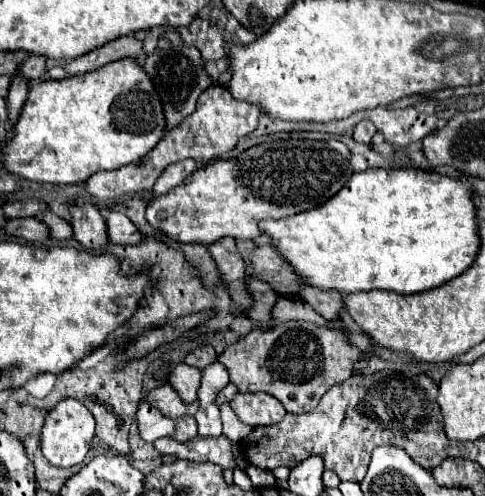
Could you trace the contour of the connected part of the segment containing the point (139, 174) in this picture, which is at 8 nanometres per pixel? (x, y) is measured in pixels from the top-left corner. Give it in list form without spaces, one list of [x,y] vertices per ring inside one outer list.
[[[223,85],[209,87],[207,91],[201,93],[195,113],[189,115],[173,131],[165,133],[165,137],[157,143],[155,149],[151,149],[151,153],[147,153],[137,163],[123,165],[115,171],[99,171],[99,173],[91,175],[85,181],[85,189],[97,201],[115,201],[121,195],[135,193],[141,189],[151,189],[155,185],[155,181],[159,179],[159,175],[165,171],[165,167],[171,163],[177,163],[183,159],[195,159],[195,161],[207,163],[211,159],[221,157],[223,153],[233,149],[241,137],[249,135],[257,127],[257,119],[259,119],[257,105],[249,105],[245,101],[233,99],[231,93],[227,93],[227,89]]]

